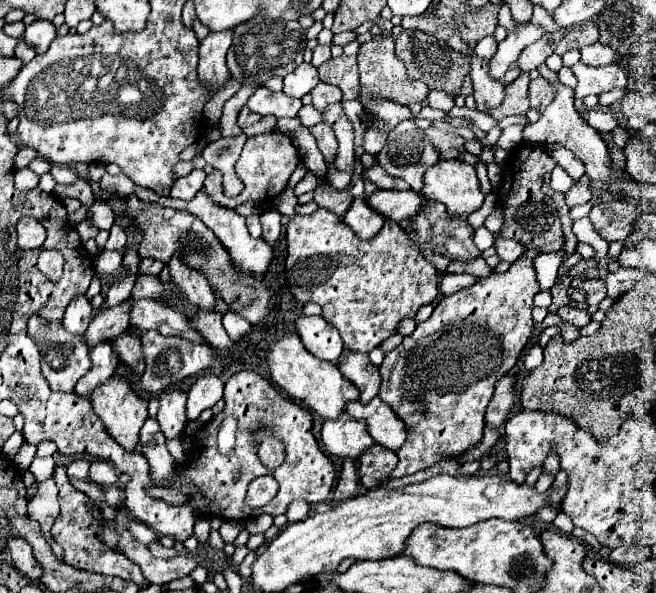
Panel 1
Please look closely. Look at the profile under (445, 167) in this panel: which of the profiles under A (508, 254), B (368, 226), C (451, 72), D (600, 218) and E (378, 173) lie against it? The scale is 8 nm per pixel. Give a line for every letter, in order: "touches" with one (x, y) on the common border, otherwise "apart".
A: apart
B: apart
C: apart
D: apart
E: apart

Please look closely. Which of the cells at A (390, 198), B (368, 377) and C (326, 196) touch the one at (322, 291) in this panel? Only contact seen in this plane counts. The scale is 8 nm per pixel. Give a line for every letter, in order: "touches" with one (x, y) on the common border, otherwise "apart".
A: touches (392, 219)
B: touches (356, 351)
C: touches (331, 211)

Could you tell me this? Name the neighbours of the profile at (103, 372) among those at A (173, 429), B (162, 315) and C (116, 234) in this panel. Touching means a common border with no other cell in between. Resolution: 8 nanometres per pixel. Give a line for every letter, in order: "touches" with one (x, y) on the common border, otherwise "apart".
A: apart
B: apart
C: apart

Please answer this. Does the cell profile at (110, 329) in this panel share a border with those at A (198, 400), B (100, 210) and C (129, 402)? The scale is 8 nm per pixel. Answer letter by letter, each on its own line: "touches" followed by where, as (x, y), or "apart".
A: apart
B: apart
C: apart

